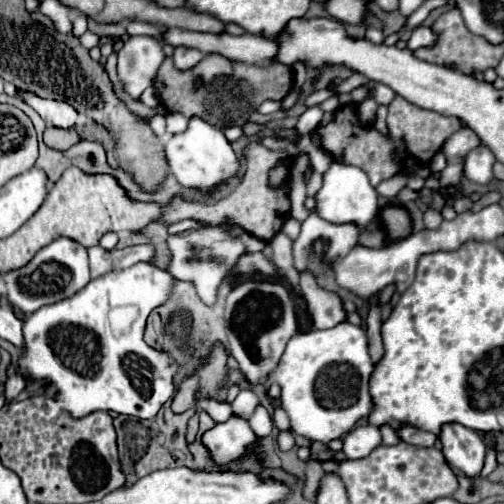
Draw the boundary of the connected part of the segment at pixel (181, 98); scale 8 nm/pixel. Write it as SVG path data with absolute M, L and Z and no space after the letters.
M205 55L197 67L179 71L171 57L165 57L159 69L159 99L167 111L177 111L185 117L199 117L213 127L245 125L253 111L267 99L283 101L283 97L293 89L293 73L289 65L269 63L269 65L249 65L235 63L221 55Z

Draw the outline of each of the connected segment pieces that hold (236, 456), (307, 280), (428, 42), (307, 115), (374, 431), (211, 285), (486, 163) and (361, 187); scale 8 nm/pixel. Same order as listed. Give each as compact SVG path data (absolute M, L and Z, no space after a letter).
M231 415L225 423L217 423L213 429L205 431L201 437L203 447L209 451L211 461L223 469L233 461L251 457L249 447L255 445L259 437L249 427L249 421L237 415Z
M311 271L299 273L299 287L309 305L309 313L313 317L315 329L331 329L347 321L347 311L343 309L341 297L337 293L321 289L315 277L311 275Z
M421 25L421 27L417 27L413 31L413 35L411 35L411 39L409 39L407 45L409 45L411 51L415 51L419 47L435 47L437 45L437 33L433 29Z
M309 107L309 109L299 117L299 123L297 123L297 127L295 127L295 129L297 129L295 143L299 143L299 139L301 139L301 137L309 135L309 133L319 125L321 117L323 117L321 107Z
M361 425L343 439L343 453L347 459L363 459L381 443L381 431L375 425Z
M209 227L209 229L201 229L201 231L187 231L187 233L179 233L179 235L171 235L169 247L173 253L171 275L177 279L193 281L197 287L197 295L207 305L215 303L219 283L231 271L237 257L241 257L245 253L245 247L237 239L229 237L221 227Z
M479 145L479 147L475 147L473 151L469 151L465 155L463 175L473 183L487 185L493 179L493 171L491 171L493 163L495 163L493 153L485 145Z
M333 161L331 167L323 175L323 187L315 195L317 207L315 213L331 223L355 223L361 229L367 227L367 223L377 215L377 191L371 187L367 175L353 165Z

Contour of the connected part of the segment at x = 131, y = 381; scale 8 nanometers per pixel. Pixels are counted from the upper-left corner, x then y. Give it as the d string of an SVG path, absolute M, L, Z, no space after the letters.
M135 263L129 269L113 271L101 279L93 279L77 295L63 299L61 303L41 307L37 315L29 315L25 319L23 357L17 365L19 373L23 377L31 377L33 381L45 377L53 381L35 397L45 397L47 403L55 401L73 417L83 417L93 411L115 411L137 419L155 417L161 405L175 395L173 375L177 373L177 363L171 359L171 355L151 349L143 341L143 329L149 311L167 301L171 283L173 277L167 271L155 269L149 263Z

